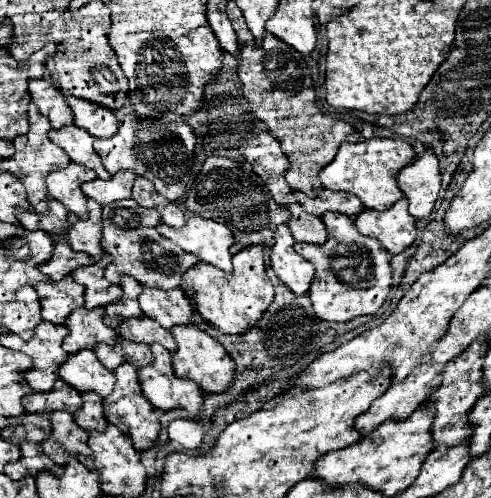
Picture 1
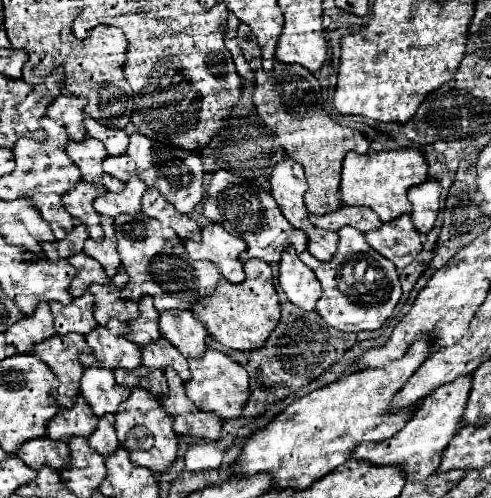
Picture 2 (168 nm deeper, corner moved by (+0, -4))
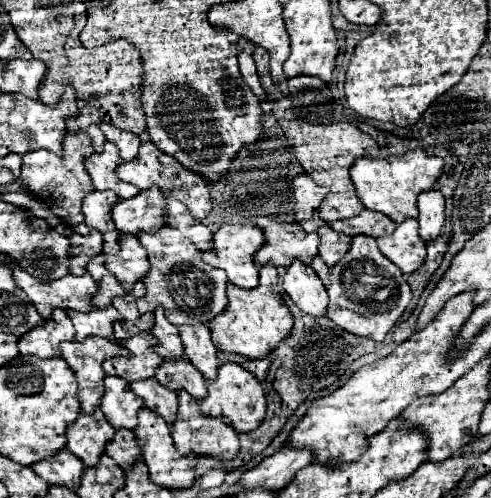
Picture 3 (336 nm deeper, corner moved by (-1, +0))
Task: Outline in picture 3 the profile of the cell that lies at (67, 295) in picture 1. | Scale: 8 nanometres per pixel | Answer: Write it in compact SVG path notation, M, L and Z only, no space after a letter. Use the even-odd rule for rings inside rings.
M92 306L90 312L74 312L66 310L70 316L74 328L76 328L76 340L82 342L86 336L104 336L112 338L112 324L116 320L122 320L122 314L114 306L98 308Z

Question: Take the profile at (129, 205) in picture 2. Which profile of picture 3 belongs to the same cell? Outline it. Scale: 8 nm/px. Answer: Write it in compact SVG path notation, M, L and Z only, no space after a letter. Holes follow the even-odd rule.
M148 188L134 198L118 200L118 204L114 204L112 220L120 232L128 234L138 234L140 230L156 232L166 224L162 220L164 214L166 202L162 198L162 192L158 188Z

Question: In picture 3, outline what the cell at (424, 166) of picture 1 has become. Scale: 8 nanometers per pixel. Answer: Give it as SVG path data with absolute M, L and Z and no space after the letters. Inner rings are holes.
M440 190L422 192L418 196L418 222L420 222L420 238L422 240L434 240L442 234L444 226L444 196Z

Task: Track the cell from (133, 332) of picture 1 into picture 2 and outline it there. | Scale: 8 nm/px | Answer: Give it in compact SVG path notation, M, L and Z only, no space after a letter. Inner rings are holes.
M161 338L157 344L149 344L141 350L143 350L143 364L147 368L153 368L153 370L173 368L183 382L191 378L187 360L181 356L181 352L177 352L177 348L173 348L173 344L169 344L169 340Z

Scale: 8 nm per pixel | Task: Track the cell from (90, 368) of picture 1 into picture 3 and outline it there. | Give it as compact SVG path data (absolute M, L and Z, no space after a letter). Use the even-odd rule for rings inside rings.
M118 376L104 378L104 396L100 408L114 428L136 428L136 412L142 408L142 400L130 390L128 382Z

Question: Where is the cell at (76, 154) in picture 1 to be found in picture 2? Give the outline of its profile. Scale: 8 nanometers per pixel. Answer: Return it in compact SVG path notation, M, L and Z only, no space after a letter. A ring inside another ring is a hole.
M87 138L85 142L69 142L67 148L69 158L79 166L83 180L91 182L91 184L105 184L105 188L109 192L121 192L121 188L125 188L123 182L119 182L117 178L111 178L109 174L103 172L101 162L109 156L105 146L101 144L101 140L97 138Z

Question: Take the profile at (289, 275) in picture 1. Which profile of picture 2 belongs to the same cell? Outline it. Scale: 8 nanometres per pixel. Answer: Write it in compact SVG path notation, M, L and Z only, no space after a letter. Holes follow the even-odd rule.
M287 248L283 252L281 264L279 264L279 286L287 294L289 302L293 302L295 306L299 306L307 312L315 310L315 304L323 294L319 280L299 260L299 256L293 248Z

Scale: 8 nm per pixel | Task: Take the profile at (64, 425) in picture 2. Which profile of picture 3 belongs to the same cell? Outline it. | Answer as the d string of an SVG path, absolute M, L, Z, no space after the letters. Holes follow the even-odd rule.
M96 408L94 414L80 414L78 420L66 428L66 448L86 466L94 466L110 436L114 436L114 428L110 428L102 410Z

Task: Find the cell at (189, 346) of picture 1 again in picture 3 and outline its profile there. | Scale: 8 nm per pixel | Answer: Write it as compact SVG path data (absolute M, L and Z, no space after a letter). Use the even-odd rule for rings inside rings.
M234 362L218 366L216 378L208 380L208 396L202 398L198 406L206 416L220 418L222 422L230 424L236 432L250 432L258 428L266 414L266 398L262 386L258 384L258 380L254 380L254 376L250 376L250 372L246 372L242 366Z

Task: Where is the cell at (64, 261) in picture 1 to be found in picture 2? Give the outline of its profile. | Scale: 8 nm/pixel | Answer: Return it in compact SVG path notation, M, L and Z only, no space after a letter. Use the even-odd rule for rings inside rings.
M83 252L71 256L69 262L79 270L79 274L75 276L75 280L71 284L71 296L73 298L83 296L91 284L109 284L109 278L105 276L101 264L97 264L97 260L85 256Z

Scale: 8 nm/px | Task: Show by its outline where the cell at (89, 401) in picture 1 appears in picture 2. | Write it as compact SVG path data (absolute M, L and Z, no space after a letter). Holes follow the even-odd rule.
M101 416L99 424L97 424L97 432L93 432L93 436L89 436L87 440L91 444L93 450L97 450L103 456L109 456L113 452L119 450L119 440L115 436L115 416Z

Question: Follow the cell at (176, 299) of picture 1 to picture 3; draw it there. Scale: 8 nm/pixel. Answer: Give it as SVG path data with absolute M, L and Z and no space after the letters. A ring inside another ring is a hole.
M178 326L178 332L182 336L182 346L186 348L186 358L202 372L204 378L212 380L218 370L218 358L208 326Z

